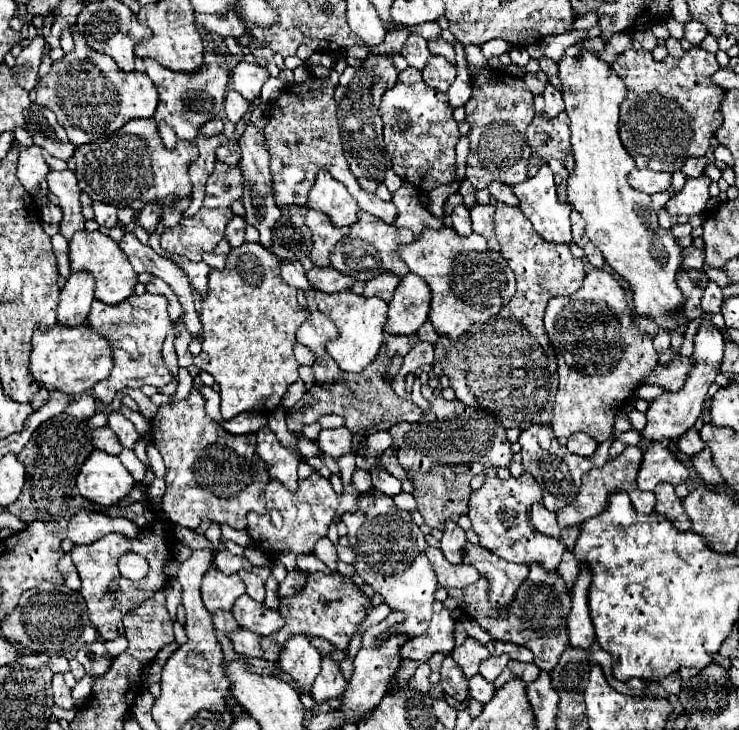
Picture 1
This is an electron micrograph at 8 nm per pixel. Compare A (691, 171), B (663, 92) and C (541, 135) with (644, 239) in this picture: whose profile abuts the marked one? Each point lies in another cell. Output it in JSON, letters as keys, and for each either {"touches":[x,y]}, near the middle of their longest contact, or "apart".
{"A":"apart","B":{"touches":[619,115]},"C":{"touches":[569,136]}}

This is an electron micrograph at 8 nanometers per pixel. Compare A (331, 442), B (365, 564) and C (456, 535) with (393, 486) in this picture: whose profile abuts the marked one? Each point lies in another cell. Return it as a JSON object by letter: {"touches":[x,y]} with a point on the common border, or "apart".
{"A":"apart","B":{"touches":[382,492]},"C":"apart"}

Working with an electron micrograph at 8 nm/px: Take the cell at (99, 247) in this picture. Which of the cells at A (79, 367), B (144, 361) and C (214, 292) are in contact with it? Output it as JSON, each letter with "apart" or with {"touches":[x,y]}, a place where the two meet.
{"A":"apart","B":{"touches":[113,303]},"C":"apart"}

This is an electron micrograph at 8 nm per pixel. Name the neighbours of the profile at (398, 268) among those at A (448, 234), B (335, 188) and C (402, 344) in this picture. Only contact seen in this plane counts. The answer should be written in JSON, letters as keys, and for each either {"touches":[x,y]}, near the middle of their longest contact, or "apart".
{"A":{"touches":[401,257]},"B":{"touches":[356,220]},"C":"apart"}

